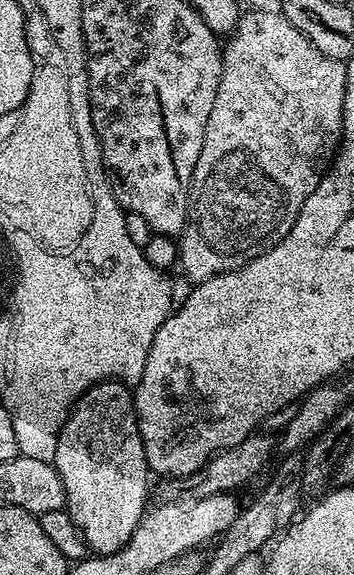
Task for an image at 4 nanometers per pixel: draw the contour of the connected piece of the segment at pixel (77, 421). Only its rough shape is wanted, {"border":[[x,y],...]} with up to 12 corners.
{"border":[[87,389],[51,462],[93,555],[150,502],[132,390]]}

